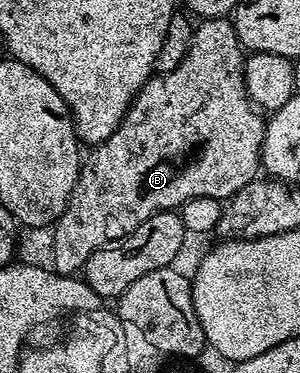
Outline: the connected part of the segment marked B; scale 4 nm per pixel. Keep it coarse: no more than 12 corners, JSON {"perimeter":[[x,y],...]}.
{"perimeter":[[228,18],[142,85],[52,228],[76,276],[109,231],[258,178],[266,116]]}

